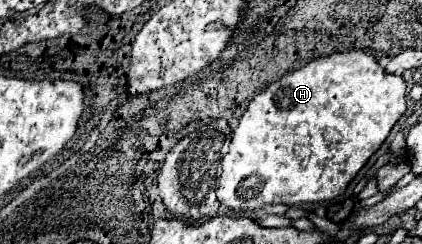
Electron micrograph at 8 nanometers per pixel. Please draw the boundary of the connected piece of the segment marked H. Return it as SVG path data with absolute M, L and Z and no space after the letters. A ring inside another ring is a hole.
M348 51L320 57L294 73L274 81L258 93L232 133L230 151L222 159L218 201L232 213L258 211L266 203L298 207L302 203L332 201L346 191L356 173L386 141L394 123L406 111L406 83L386 73L370 53Z

